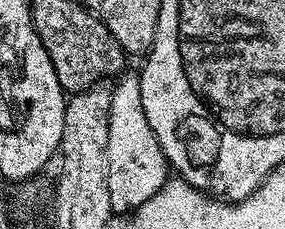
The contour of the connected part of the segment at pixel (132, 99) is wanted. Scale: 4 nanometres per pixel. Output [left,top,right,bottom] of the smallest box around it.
[106,84,169,213]

